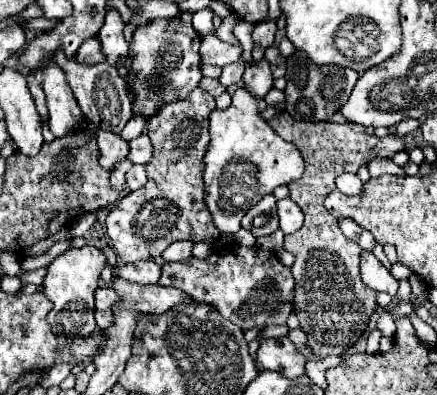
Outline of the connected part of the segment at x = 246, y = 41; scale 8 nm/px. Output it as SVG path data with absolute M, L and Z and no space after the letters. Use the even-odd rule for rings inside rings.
M238 23L236 27L234 27L234 35L236 35L236 39L240 41L240 45L250 45L250 51L252 51L252 27L254 27L254 23Z

